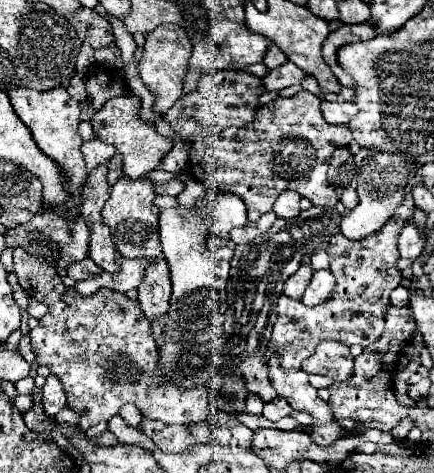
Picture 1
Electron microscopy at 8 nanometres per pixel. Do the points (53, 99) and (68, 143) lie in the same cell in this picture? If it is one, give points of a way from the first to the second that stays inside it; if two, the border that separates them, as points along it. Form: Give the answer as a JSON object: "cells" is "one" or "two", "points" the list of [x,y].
{"cells":"one","points":[[60,121]]}

